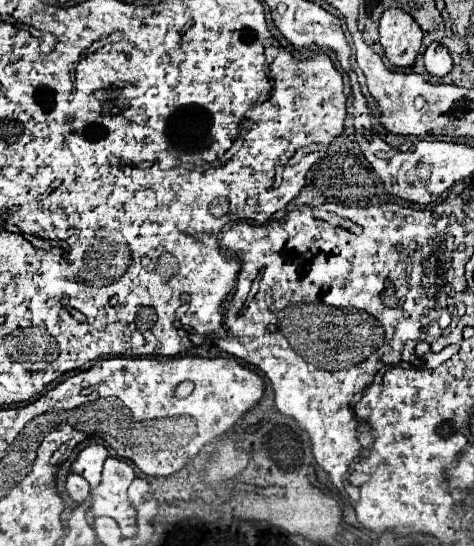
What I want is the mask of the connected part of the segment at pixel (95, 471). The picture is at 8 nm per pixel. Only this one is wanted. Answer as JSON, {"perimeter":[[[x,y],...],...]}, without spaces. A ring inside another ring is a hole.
{"perimeter":[[[88,445],[80,451],[78,459],[72,465],[72,471],[82,475],[90,483],[90,487],[96,487],[100,483],[100,473],[106,457],[108,449],[104,445]]]}

